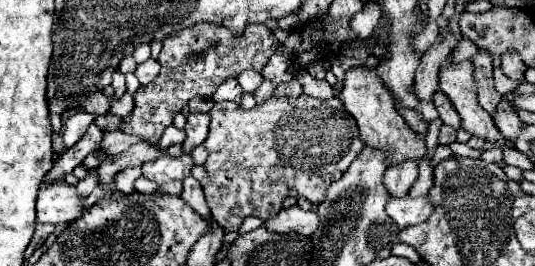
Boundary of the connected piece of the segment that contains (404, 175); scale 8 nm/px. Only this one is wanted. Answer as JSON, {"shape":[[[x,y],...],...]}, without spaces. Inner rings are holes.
{"shape":[[[405,161],[401,165],[389,167],[389,171],[385,171],[385,187],[389,191],[389,197],[405,195],[409,187],[417,181],[417,177],[419,177],[419,171],[415,161]]]}

